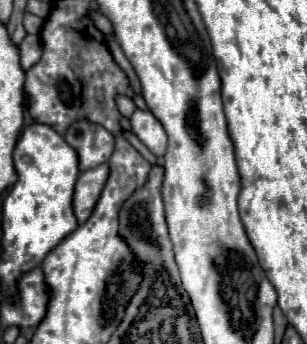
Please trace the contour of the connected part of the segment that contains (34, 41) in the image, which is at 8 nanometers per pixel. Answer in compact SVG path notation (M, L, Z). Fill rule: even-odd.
M26 36L24 42L20 44L20 54L22 54L22 68L28 72L42 56L42 46L40 46L40 36Z

